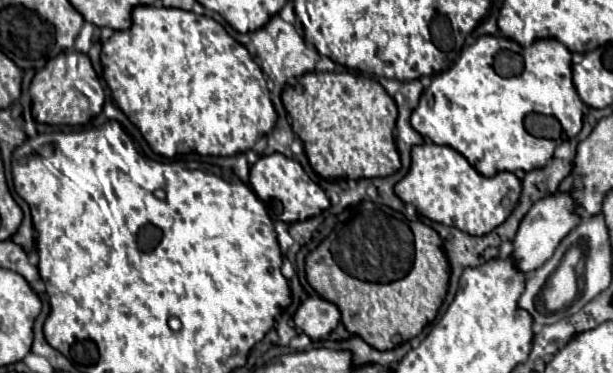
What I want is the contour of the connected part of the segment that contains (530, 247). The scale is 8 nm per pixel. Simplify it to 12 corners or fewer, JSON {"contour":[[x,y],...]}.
{"contour":[[570,194],[546,196],[522,218],[510,258],[540,268],[576,226]]}

